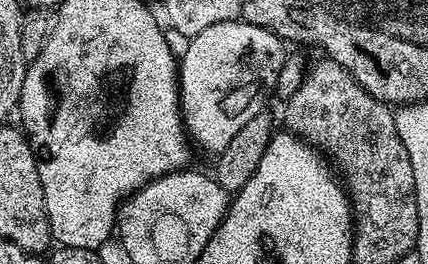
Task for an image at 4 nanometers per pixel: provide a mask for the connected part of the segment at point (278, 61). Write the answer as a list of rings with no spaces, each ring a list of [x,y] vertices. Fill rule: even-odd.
[[[243,20],[215,23],[199,31],[199,35],[188,42],[185,54],[179,57],[179,88],[181,91],[181,120],[185,122],[185,131],[201,149],[212,155],[220,155],[239,135],[239,130],[255,115],[266,108],[269,96],[274,96],[279,71],[287,60],[286,42],[263,27],[255,27]]]

